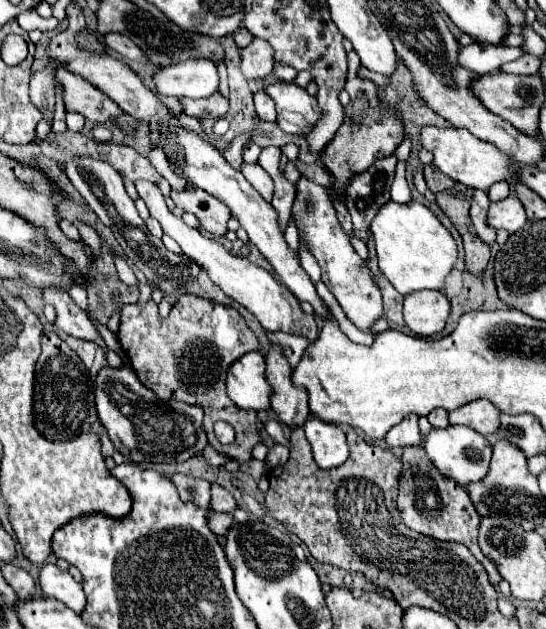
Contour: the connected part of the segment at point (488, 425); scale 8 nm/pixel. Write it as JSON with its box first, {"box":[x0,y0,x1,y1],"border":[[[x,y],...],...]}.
{"box":[448,399,500,435],"border":[[[476,399],[448,413],[450,425],[466,425],[482,435],[490,435],[498,429],[500,411],[488,399]]]}

